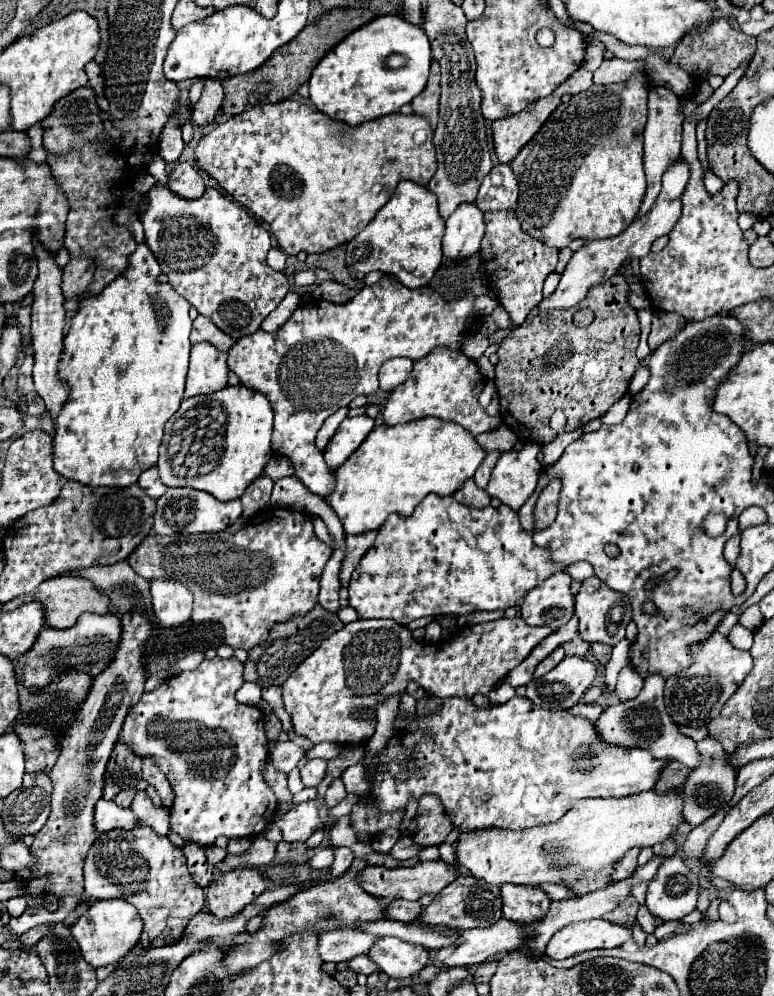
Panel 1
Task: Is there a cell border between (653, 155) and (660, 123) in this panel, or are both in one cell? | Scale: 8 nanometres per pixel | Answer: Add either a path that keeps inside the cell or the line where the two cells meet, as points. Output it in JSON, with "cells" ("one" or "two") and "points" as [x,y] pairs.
{"cells":"one","points":[[655,150],[657,140]]}

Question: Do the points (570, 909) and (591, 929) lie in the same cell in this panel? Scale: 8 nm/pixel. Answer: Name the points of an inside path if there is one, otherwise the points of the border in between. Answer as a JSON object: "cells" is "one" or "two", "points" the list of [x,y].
{"cells":"two","points":[[545,953],[549,939],[552,939],[552,936],[558,930],[564,928],[564,926],[586,920],[606,918]]}

